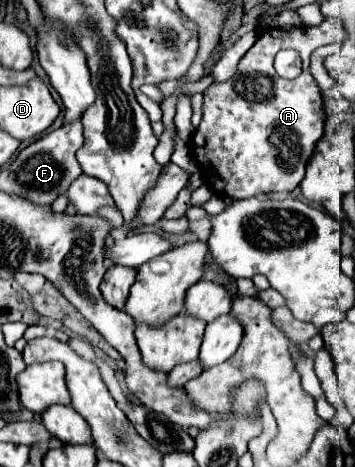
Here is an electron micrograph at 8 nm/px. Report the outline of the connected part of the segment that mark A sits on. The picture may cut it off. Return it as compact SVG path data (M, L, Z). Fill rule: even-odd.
M324 20L320 26L304 26L292 32L282 30L266 30L258 42L250 48L250 52L240 60L238 72L234 78L212 84L204 90L204 114L202 122L192 138L192 152L206 176L212 182L212 188L220 194L228 194L230 198L252 198L272 192L292 192L304 178L306 162L310 160L316 142L324 134L324 110L322 96L316 80L310 74L310 54L318 46L330 44L336 40L336 28ZM282 48L298 50L304 60L304 70L294 80L284 80L274 70L274 56Z

